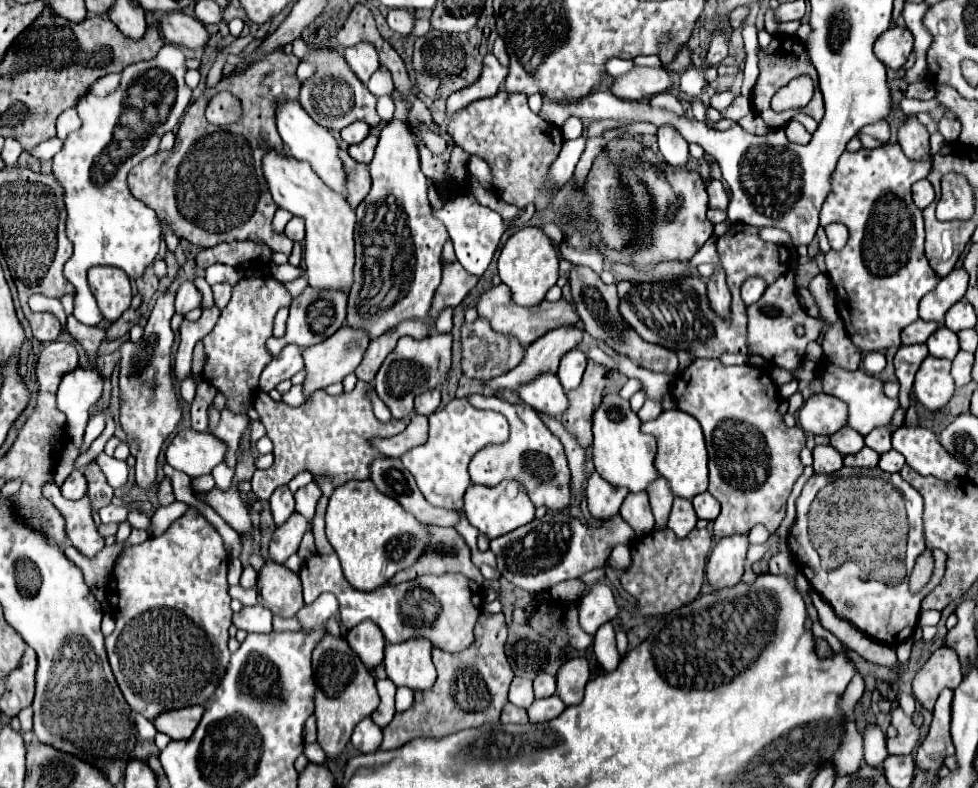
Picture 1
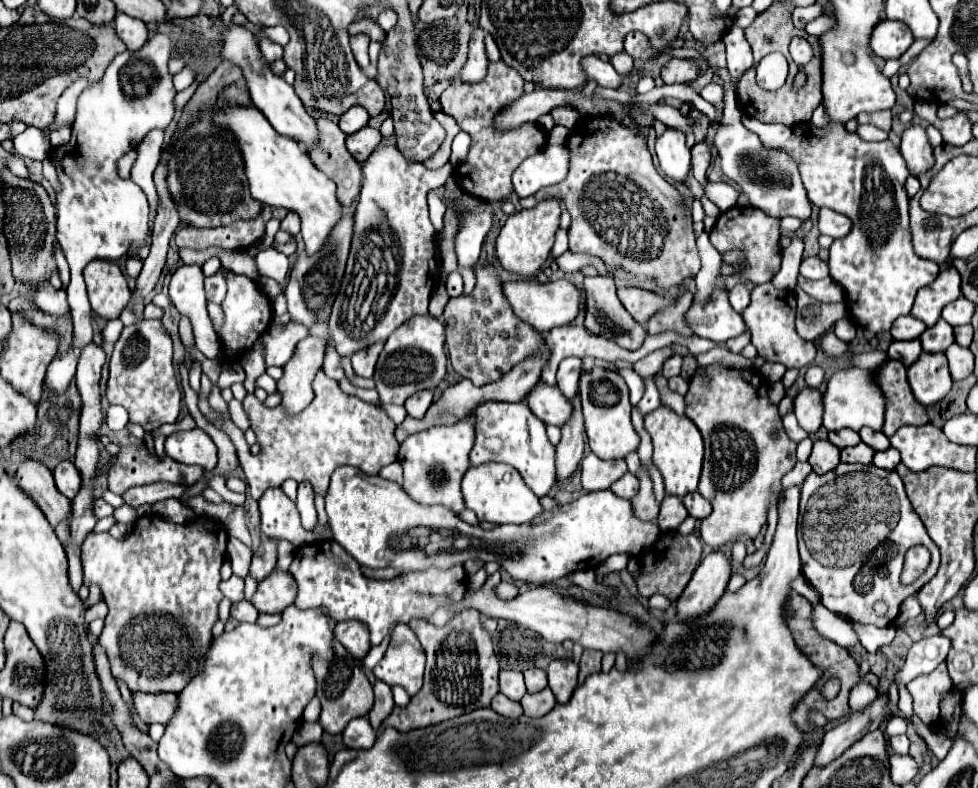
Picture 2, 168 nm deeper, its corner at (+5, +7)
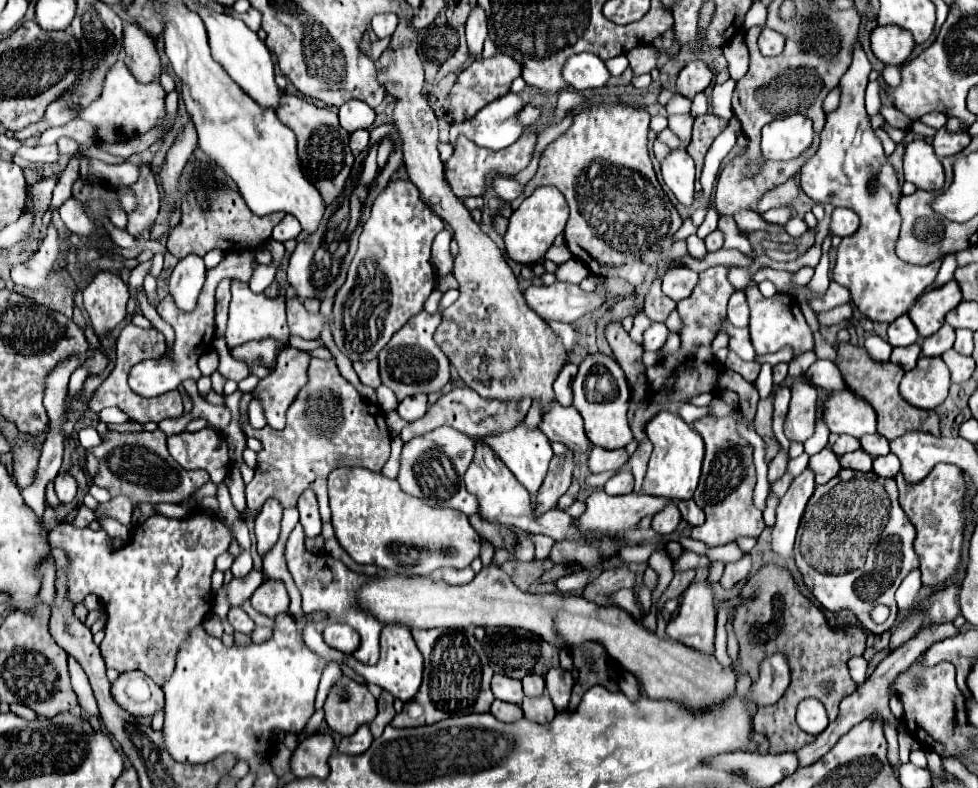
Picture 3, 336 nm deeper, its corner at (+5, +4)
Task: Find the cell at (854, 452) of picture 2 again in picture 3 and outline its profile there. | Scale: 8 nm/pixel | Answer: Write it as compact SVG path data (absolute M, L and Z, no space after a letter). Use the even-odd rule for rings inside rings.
M855 450L855 452L849 452L849 454L841 456L839 462L841 462L843 468L851 468L851 470L859 470L859 472L869 472L873 458L865 450Z

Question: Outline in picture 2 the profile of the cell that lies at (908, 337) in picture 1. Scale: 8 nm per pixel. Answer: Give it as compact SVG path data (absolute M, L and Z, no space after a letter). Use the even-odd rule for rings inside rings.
M907 315L907 317L899 317L893 327L891 327L891 335L893 339L903 339L903 341L909 341L909 339L917 339L921 337L921 333L925 331L925 323L921 323L919 319L915 319L913 315Z

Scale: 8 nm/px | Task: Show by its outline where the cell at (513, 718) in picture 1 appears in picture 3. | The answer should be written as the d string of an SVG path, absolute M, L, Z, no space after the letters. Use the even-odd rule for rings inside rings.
M501 700L493 702L491 714L501 722L517 722L523 718L523 710L519 704L509 704L509 702L501 702Z

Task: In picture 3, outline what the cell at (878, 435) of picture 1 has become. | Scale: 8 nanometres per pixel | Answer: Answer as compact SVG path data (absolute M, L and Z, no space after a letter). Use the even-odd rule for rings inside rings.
M867 434L867 436L863 436L863 438L861 438L861 448L863 448L871 458L889 454L889 442L887 442L881 434Z

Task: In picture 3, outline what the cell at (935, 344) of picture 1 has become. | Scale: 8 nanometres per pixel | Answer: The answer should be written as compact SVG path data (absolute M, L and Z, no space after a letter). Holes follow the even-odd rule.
M943 324L939 332L935 332L933 336L921 342L921 348L923 348L921 352L925 356L941 356L945 350L953 348L953 342L955 342L955 330L949 324Z

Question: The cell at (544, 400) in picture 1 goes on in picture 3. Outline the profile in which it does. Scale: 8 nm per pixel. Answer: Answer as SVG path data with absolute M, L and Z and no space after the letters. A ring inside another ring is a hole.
M553 402L551 410L543 416L539 430L551 440L561 442L575 454L583 454L589 450L589 438L583 430L583 418L581 414L569 406L559 406L559 402Z

